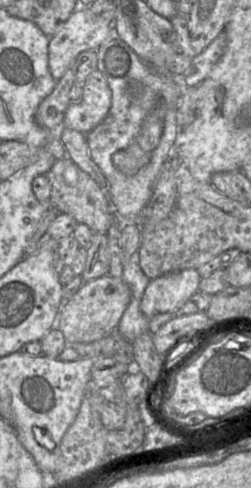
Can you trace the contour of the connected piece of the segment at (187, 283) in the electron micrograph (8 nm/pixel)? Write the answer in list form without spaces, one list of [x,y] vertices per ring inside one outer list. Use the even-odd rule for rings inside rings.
[[[184,269],[151,279],[140,309],[147,318],[161,313],[175,312],[199,291],[201,277],[196,269]]]

